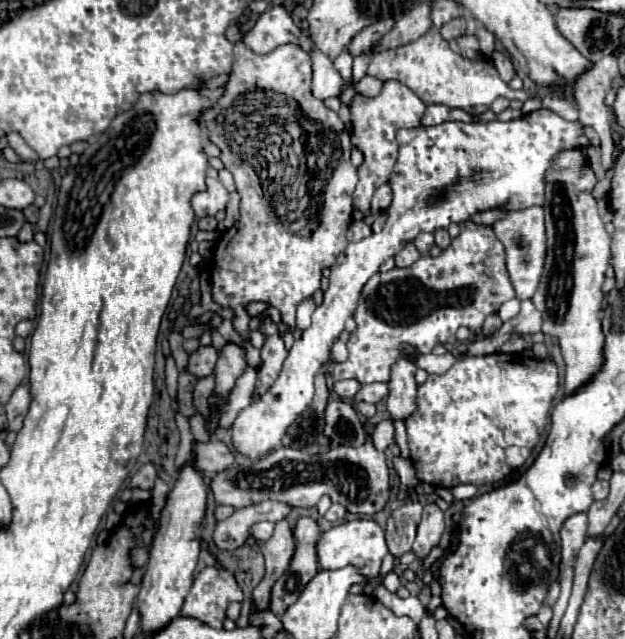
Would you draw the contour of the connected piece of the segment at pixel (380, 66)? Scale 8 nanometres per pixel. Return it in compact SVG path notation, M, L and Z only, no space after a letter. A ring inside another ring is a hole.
M432 26L422 38L418 38L406 46L374 52L370 58L368 76L374 76L382 82L398 80L398 82L406 84L410 90L414 90L414 94L418 94L418 98L422 98L422 102L426 106L444 104L450 108L460 108L472 116L480 116L482 112L490 110L492 102L498 96L504 96L510 100L518 98L522 102L528 96L528 92L524 92L524 90L512 90L498 76L490 58L488 60L486 58L470 60L470 58L464 58L464 56L452 52L448 42L440 34L440 28L436 28L436 26Z

